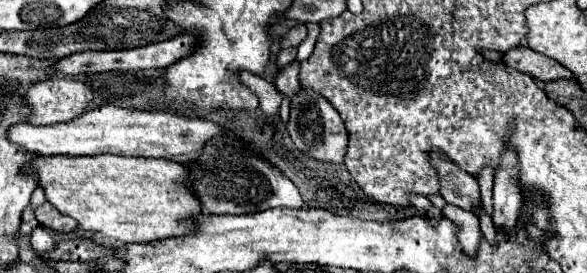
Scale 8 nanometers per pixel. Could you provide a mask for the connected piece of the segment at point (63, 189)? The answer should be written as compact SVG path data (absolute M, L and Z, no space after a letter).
M39 156L29 164L29 168L37 172L39 186L45 190L47 200L61 214L75 218L83 230L99 232L119 244L143 244L171 236L193 234L195 226L189 224L189 218L201 214L201 202L187 184L189 170L177 162L125 156Z

